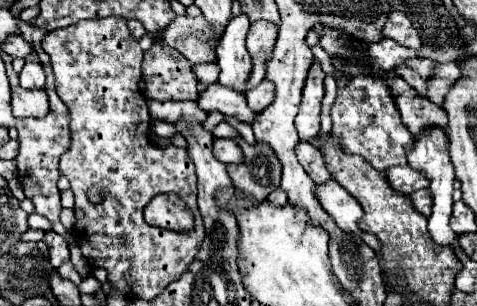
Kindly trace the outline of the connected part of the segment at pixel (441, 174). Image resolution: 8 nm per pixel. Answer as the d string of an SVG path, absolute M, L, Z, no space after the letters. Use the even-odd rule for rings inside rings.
M431 126L427 130L421 130L419 136L415 136L413 146L407 146L407 162L425 172L427 178L431 180L431 192L433 192L433 214L429 218L429 234L437 244L443 246L453 246L457 236L455 232L451 232L449 226L449 218L451 218L451 208L453 208L453 200L451 200L451 192L453 192L453 182L455 182L455 170L447 152L447 136L443 130L439 130L439 126Z

